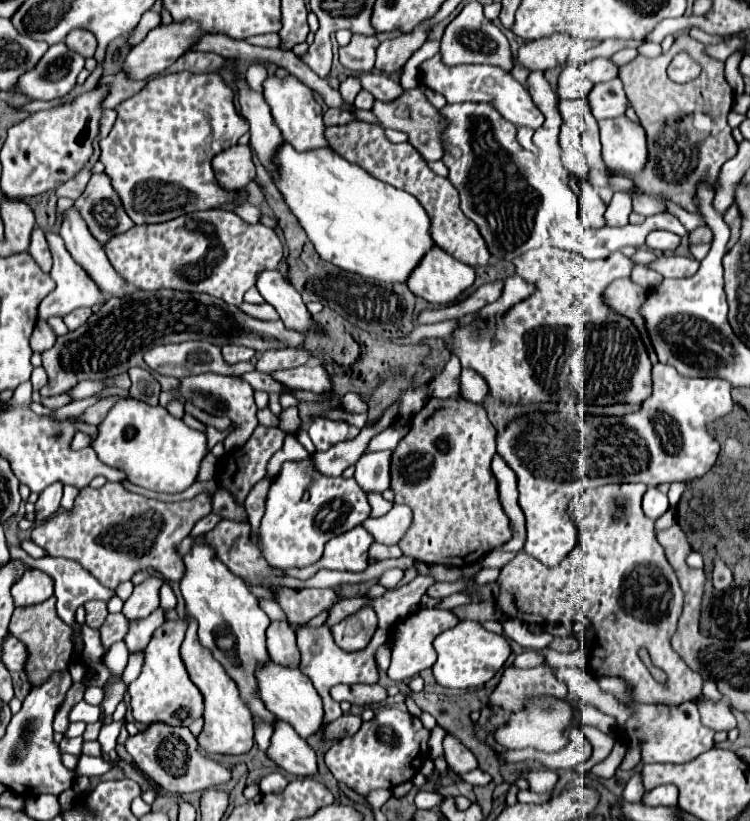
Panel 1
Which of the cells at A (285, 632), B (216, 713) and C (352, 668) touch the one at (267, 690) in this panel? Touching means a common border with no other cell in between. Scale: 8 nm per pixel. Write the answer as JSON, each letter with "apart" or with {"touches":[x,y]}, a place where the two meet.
{"A":{"touches":[283,666]},"B":"apart","C":{"touches":[316,691]}}

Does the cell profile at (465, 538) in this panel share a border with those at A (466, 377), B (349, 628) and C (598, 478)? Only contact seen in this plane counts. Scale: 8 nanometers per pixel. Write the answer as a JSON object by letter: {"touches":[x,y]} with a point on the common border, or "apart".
{"A":{"touches":[469,400]},"B":"apart","C":{"touches":[495,442]}}

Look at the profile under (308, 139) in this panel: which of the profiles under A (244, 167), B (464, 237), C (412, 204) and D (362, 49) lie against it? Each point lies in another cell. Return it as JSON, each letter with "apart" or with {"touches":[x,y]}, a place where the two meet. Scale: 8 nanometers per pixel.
{"A":"apart","B":{"touches":[326,138]},"C":{"touches":[306,150]},"D":"apart"}

